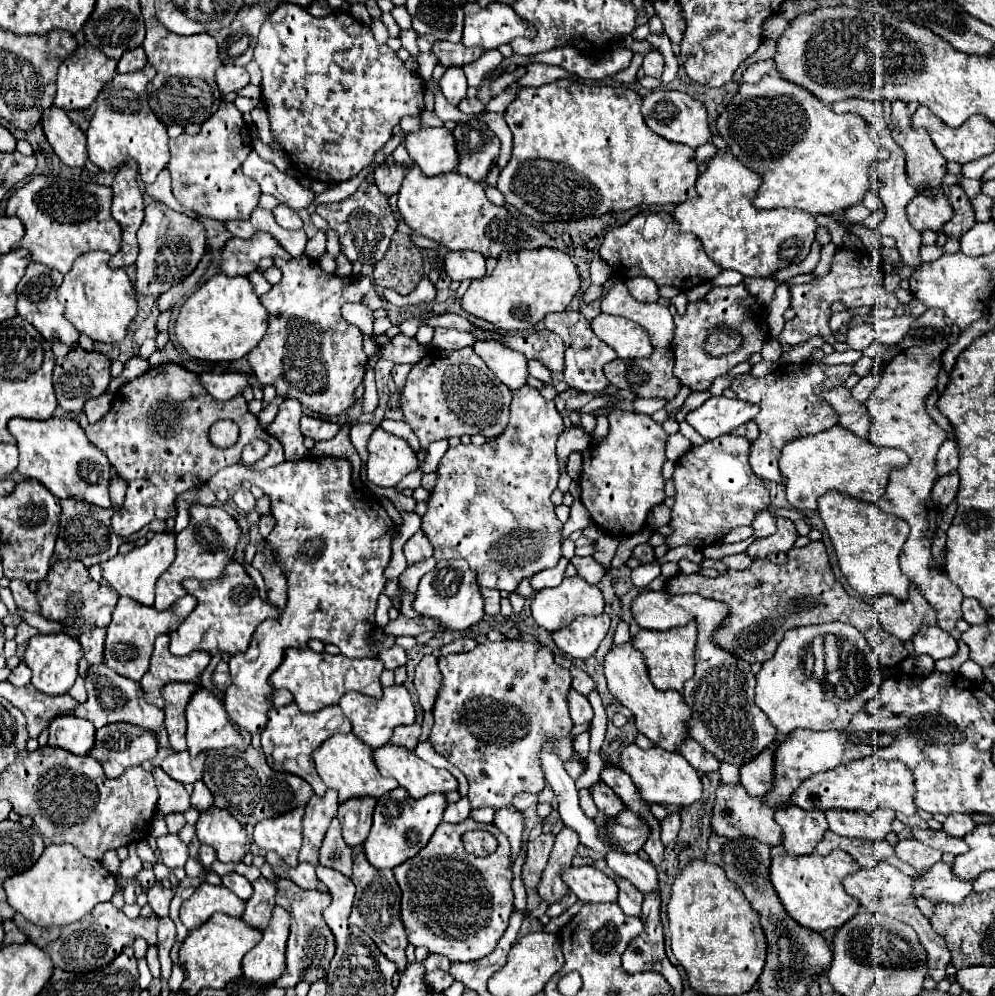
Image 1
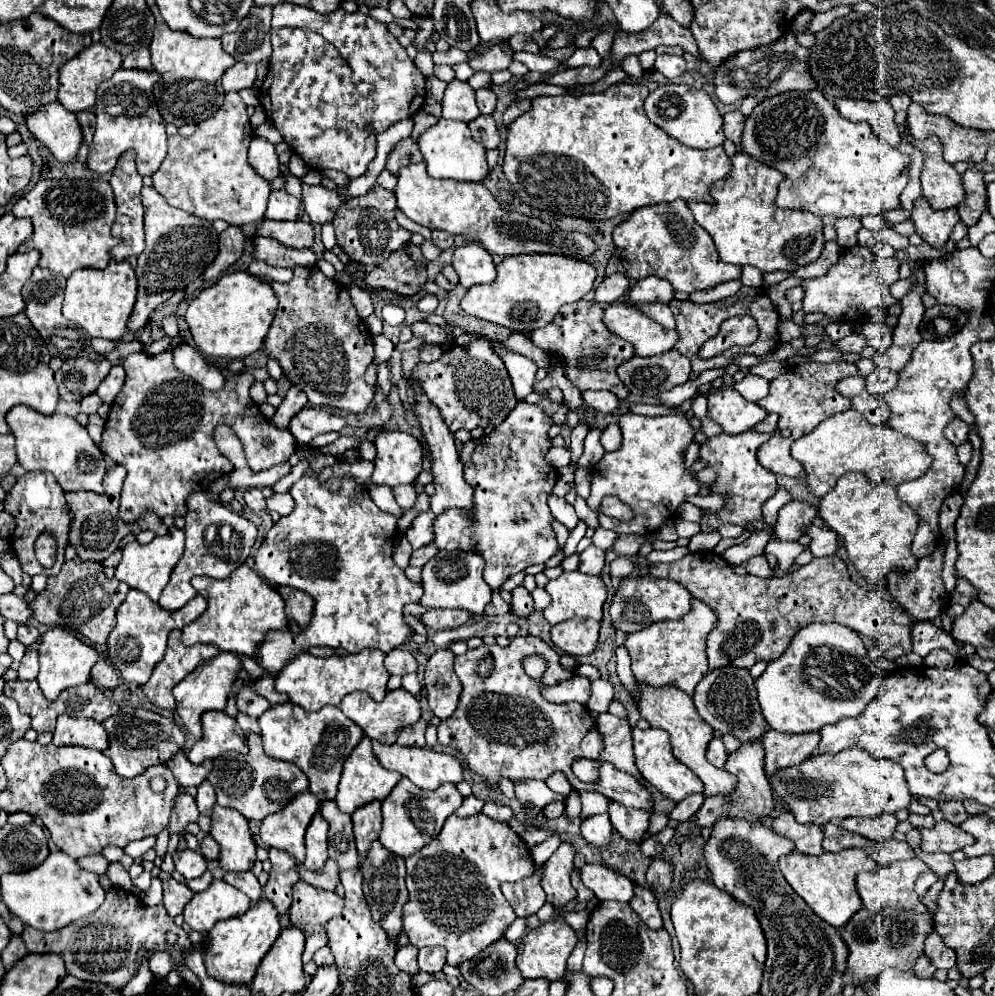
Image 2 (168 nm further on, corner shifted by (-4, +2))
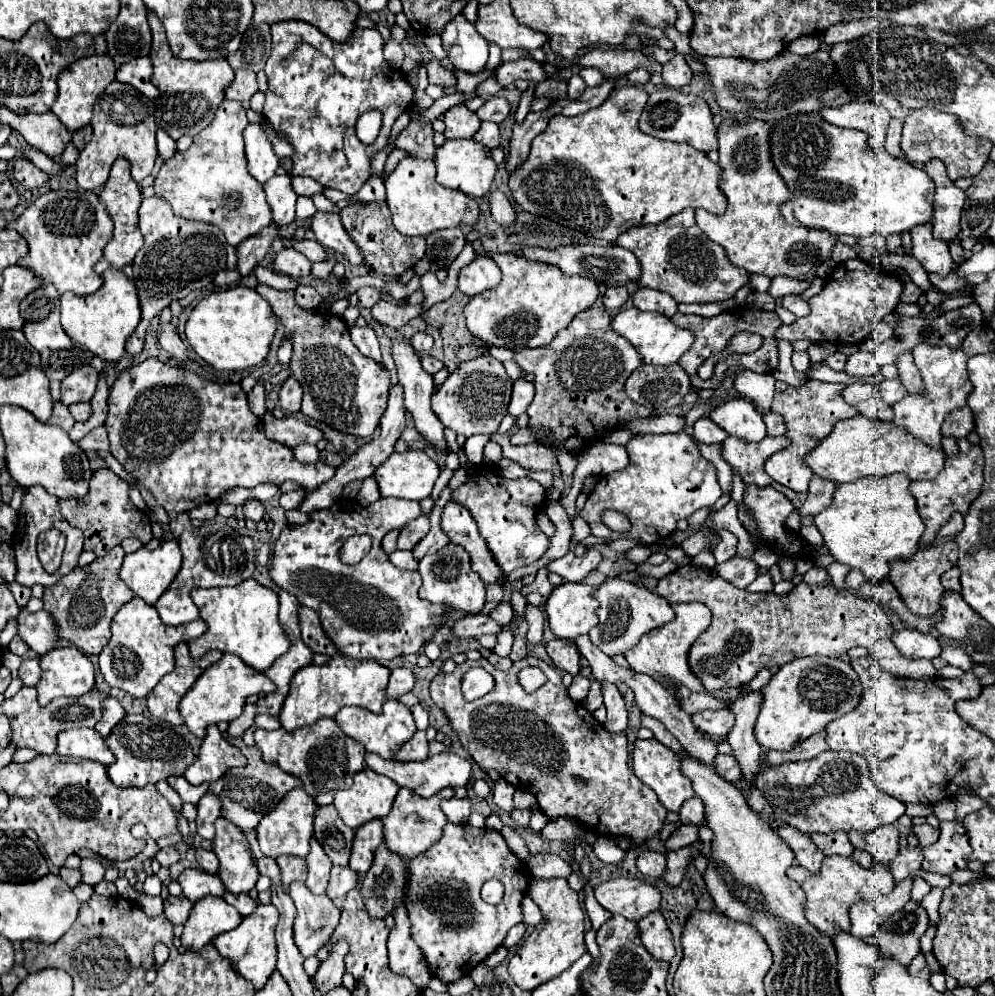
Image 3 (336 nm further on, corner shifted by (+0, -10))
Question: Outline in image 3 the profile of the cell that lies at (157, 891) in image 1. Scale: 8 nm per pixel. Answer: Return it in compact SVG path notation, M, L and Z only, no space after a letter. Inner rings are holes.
M169 896L165 900L165 916L173 922L173 924L185 924L189 918L189 912L193 908L193 902L187 900L185 896Z

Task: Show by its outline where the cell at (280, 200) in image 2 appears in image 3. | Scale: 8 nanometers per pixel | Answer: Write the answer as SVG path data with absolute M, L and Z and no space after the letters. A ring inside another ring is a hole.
M275 174L265 182L267 202L273 212L273 222L277 226L287 226L295 220L295 192L291 188L289 174Z

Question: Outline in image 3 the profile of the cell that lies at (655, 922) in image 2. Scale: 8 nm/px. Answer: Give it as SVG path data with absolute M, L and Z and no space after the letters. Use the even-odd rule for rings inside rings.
M649 912L643 920L637 922L637 926L639 926L641 942L645 944L645 948L655 958L671 962L675 956L675 948L673 948L671 932L667 930L663 914L661 912Z

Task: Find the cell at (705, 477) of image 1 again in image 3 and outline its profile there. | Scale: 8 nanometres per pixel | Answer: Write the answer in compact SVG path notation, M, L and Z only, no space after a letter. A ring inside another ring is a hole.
M729 436L721 444L721 456L733 468L733 472L741 476L745 484L755 484L757 488L765 488L771 484L771 478L765 474L763 464L771 454L783 450L787 444L789 440L785 436L777 438L767 436L761 442L745 442Z

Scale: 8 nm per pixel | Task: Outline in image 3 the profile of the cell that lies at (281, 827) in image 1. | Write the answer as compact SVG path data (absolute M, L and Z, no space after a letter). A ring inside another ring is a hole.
M303 788L291 790L277 806L273 812L265 814L263 820L257 826L257 840L261 846L261 852L269 858L277 856L299 856L305 858L309 852L309 840L313 836L313 818L315 818L317 804L307 796Z

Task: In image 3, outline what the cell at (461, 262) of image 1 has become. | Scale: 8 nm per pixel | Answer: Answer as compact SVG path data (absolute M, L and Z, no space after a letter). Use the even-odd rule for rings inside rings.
M477 256L471 264L459 270L459 284L457 288L467 294L469 298L495 288L501 282L501 270L491 258Z

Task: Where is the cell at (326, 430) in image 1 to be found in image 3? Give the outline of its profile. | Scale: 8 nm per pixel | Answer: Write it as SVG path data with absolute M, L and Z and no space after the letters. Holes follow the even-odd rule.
M267 412L263 416L263 422L265 422L267 438L281 442L289 448L295 448L299 444L317 444L319 440L325 438L325 434L319 428L315 428L303 420L297 420L293 416L279 420L271 412Z

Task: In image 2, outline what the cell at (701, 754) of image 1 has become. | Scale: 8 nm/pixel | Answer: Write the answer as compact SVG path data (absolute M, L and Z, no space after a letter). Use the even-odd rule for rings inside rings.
M713 738L709 748L707 748L707 758L711 760L711 764L715 764L717 768L723 768L725 766L725 760L727 760L727 750L721 742L721 738Z

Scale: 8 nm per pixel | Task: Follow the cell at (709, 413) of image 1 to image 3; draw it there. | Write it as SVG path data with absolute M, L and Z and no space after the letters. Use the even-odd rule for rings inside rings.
M729 400L725 404L719 404L709 418L721 426L729 436L749 440L749 442L759 442L767 436L765 432L765 422L761 414L745 400Z

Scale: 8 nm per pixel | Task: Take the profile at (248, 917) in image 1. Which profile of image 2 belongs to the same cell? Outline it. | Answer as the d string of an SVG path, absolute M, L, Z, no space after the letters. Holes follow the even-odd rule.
M275 848L269 850L269 860L273 864L273 870L269 874L267 886L263 888L263 898L269 898L277 906L277 910L285 914L293 900L291 894L293 882L299 880L299 872L297 872L299 862L291 854Z

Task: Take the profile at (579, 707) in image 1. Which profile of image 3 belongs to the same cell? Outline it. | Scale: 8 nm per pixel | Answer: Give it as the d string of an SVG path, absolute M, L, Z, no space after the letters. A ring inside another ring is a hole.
M577 674L573 678L573 684L567 688L567 694L569 694L571 700L575 700L575 702L581 704L587 698L587 694L589 694L589 678Z

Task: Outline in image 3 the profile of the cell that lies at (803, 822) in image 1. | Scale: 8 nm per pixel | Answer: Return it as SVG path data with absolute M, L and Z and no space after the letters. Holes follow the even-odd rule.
M783 826L779 828L779 836L789 844L789 848L793 850L795 854L795 860L799 866L807 868L809 872L817 874L819 868L821 868L821 860L825 858L823 852L813 844L813 840L807 836L807 834L801 834L797 832L795 828L791 826Z

